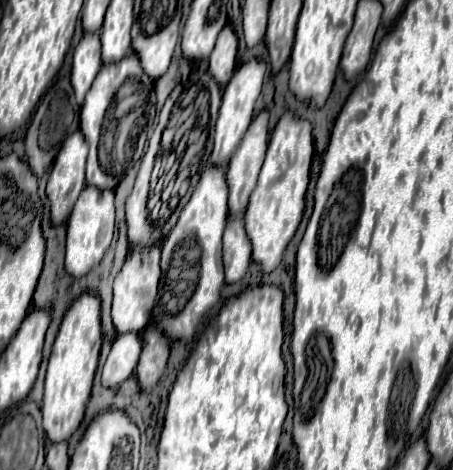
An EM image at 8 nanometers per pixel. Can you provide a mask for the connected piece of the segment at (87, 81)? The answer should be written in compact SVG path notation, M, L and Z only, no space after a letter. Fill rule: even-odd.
M84 34L80 44L74 50L74 64L72 64L72 86L76 90L76 100L80 106L102 68L100 58L100 34Z

